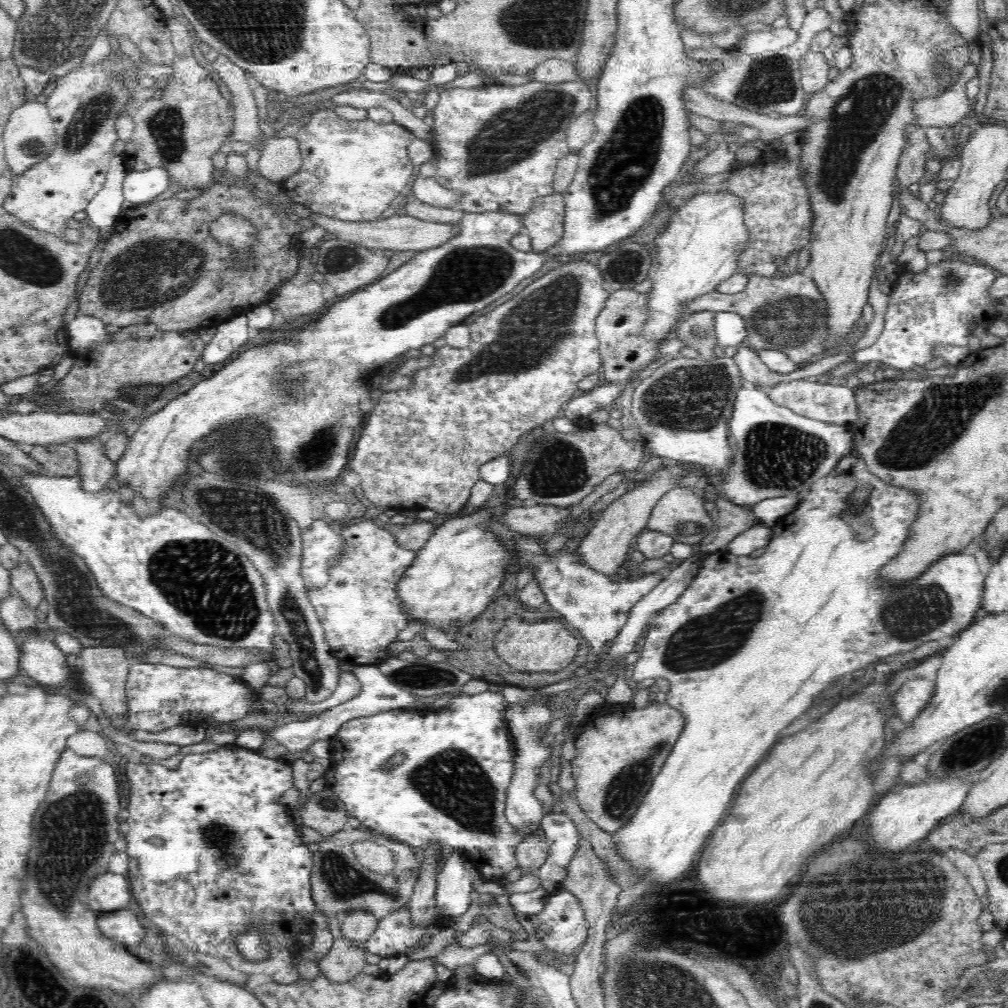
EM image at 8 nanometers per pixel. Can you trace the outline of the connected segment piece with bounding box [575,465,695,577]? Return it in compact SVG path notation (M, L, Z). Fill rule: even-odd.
M672 465L671 467L663 467L648 476L640 477L641 486L626 491L625 494L612 501L607 509L601 513L601 516L593 522L593 528L575 550L579 560L588 568L604 576L612 577L614 574L618 574L623 562L628 559L627 553L632 538L647 528L648 518L650 518L652 509L658 500L669 490L678 487L679 480L694 470L691 469L687 472L682 465Z

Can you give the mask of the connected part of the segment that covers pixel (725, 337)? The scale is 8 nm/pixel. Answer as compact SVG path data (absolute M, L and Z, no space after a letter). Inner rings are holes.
M717 312L714 319L716 347L726 349L740 346L747 339L747 327L744 319L733 312Z

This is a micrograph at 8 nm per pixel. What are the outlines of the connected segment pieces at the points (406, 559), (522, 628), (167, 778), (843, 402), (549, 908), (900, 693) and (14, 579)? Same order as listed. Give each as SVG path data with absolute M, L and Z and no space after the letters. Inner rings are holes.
M363 518L342 525L338 532L345 538L346 555L340 560L337 559L328 568L328 584L318 590L312 588L308 596L320 618L331 653L340 662L353 665L377 665L390 657L388 646L396 642L398 633L410 623L410 615L404 613L404 603L396 593L396 582L404 576L408 566L414 562L416 551L400 547L394 537L394 529L390 526L378 526L375 518Z
M512 615L496 633L492 645L500 660L519 672L552 674L562 672L564 667L574 660L578 652L578 641L573 631L562 620L540 620L531 623L518 618L518 615Z
M225 746L217 750L209 751L201 754L186 754L180 761L178 768L168 769L163 765L148 763L140 763L140 760L129 761L126 765L126 776L132 782L130 787L130 797L128 798L128 807L126 809L126 819L130 830L125 834L127 841L128 855L128 872L127 879L131 894L138 900L140 908L144 910L144 914L162 930L162 934L172 934L176 938L180 938L185 948L190 951L200 951L202 954L210 955L214 958L220 958L228 962L232 968L240 970L240 972L250 974L266 974L273 981L280 984L288 984L299 980L296 967L295 956L304 950L300 949L298 935L310 928L310 920L312 915L318 910L315 902L311 897L311 852L308 844L302 841L300 829L293 823L292 815L287 807L278 804L278 799L282 797L284 792L294 788L294 777L292 777L292 765L283 758L274 759L266 758L259 752L252 751L238 746ZM250 925L258 925L258 929L262 931L264 939L268 941L268 958L258 962L244 960L236 950L233 938L237 937L244 929Z
M796 379L780 382L768 390L769 397L778 406L785 406L806 418L814 418L820 422L845 425L854 422L858 416L854 388L819 382L816 379Z
M563 889L548 894L545 898L544 908L535 915L529 915L528 918L536 927L540 926L540 924L546 926L547 931L544 931L544 929L537 930L537 938L544 946L566 958L573 954L576 948L580 948L588 938L588 923L586 922L584 907L580 905L578 898Z
M920 676L915 680L906 680L893 696L896 717L904 723L914 722L931 702L935 691L932 680L927 681Z
M24 559L9 570L9 575L14 592L20 595L30 608L35 609L42 600L44 590L33 566Z

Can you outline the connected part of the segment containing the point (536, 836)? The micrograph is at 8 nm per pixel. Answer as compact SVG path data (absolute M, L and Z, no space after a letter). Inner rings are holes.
M542 828L534 830L516 846L517 866L523 874L536 875L544 864L549 852L548 839Z

